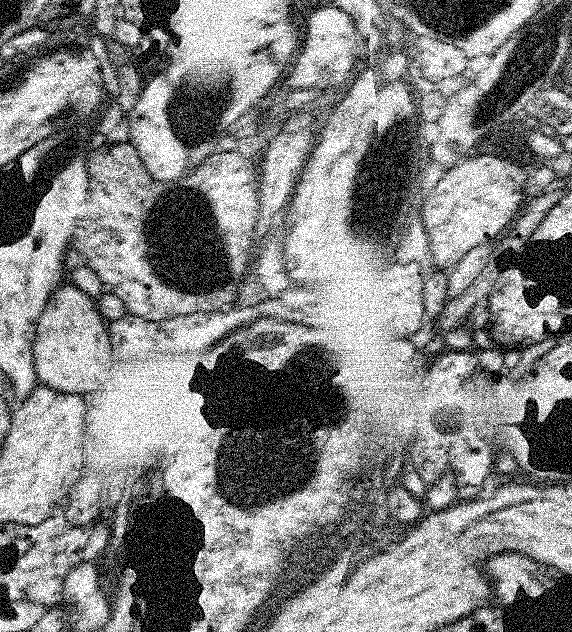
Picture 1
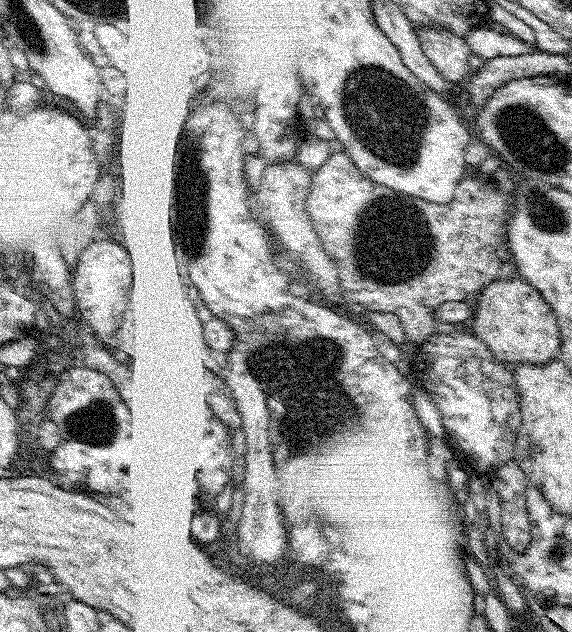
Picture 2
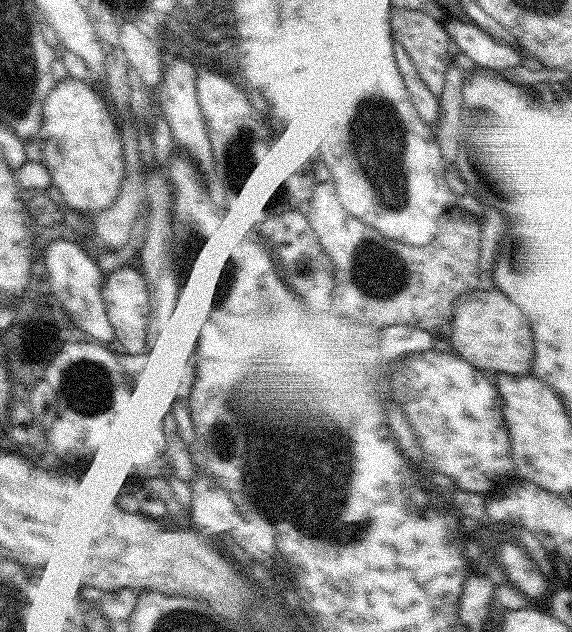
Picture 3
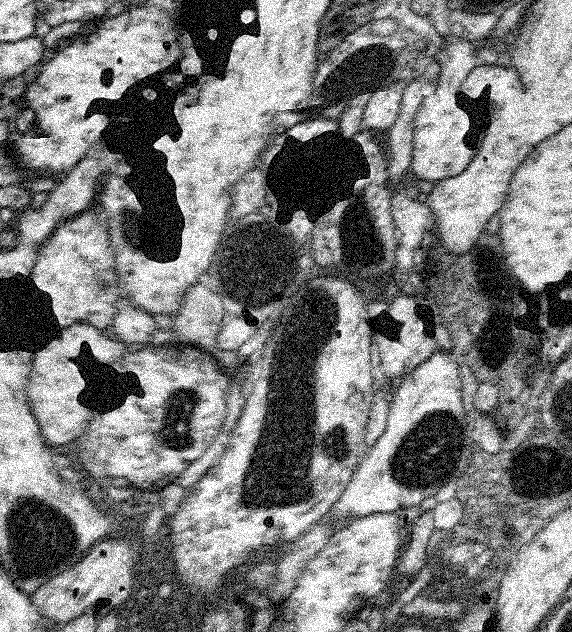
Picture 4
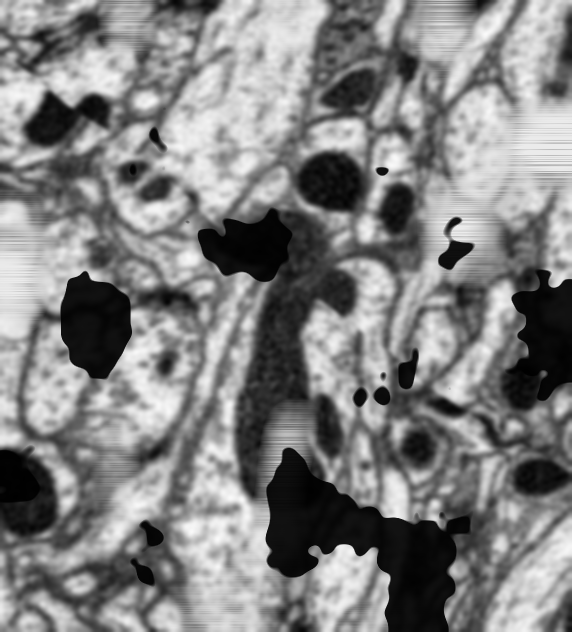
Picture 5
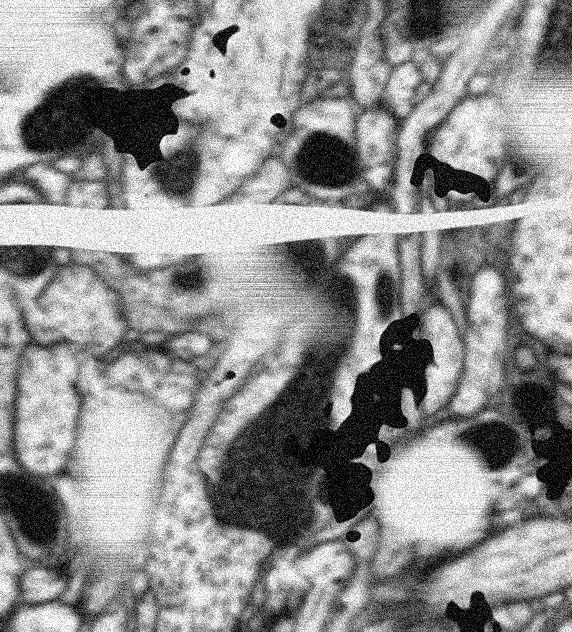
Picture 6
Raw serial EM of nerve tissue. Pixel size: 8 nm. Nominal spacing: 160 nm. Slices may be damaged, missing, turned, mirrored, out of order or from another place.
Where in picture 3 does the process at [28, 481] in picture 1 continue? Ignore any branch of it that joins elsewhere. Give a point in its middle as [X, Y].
[547, 450]

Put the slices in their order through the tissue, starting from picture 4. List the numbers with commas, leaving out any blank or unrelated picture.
4, 5, 6, 3, 2, 1

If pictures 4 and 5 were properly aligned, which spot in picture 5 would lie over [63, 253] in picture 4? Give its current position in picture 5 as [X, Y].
[64, 223]

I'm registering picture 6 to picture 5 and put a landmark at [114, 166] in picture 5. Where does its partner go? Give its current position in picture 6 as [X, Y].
[131, 168]

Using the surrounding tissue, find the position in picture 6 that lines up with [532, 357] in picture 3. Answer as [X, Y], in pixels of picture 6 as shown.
[18, 337]

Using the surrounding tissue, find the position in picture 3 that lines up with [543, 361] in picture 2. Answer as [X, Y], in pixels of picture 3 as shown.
[533, 386]

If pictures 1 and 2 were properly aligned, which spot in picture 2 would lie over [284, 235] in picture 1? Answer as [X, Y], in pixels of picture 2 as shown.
[268, 235]

